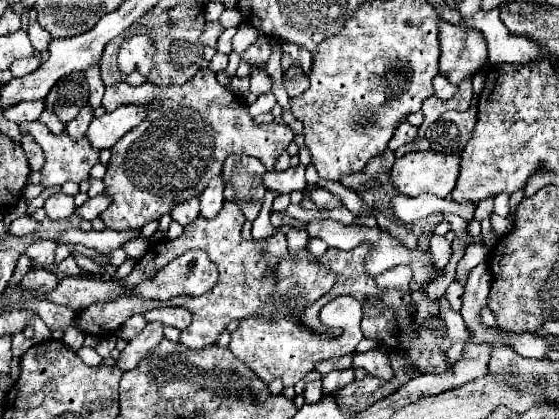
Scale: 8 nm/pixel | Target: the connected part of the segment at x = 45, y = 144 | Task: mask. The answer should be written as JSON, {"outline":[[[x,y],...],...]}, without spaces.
{"outline":[[[29,121],[29,123],[21,123],[19,125],[23,133],[31,135],[43,149],[45,153],[45,165],[41,169],[41,185],[51,187],[51,185],[63,185],[65,181],[73,181],[73,183],[81,183],[89,177],[89,169],[99,161],[99,151],[95,151],[91,147],[91,143],[87,143],[87,137],[79,139],[79,141],[71,141],[71,137],[67,133],[63,135],[53,135],[49,131],[49,127],[41,121]]]}

